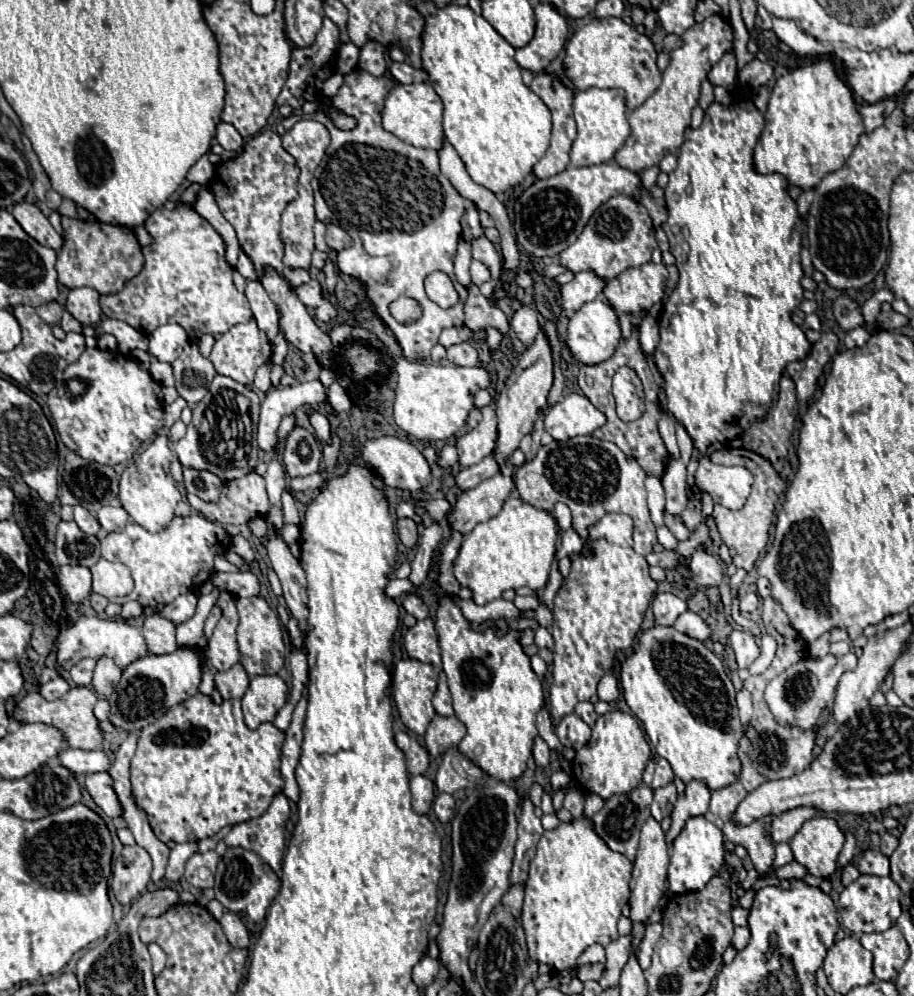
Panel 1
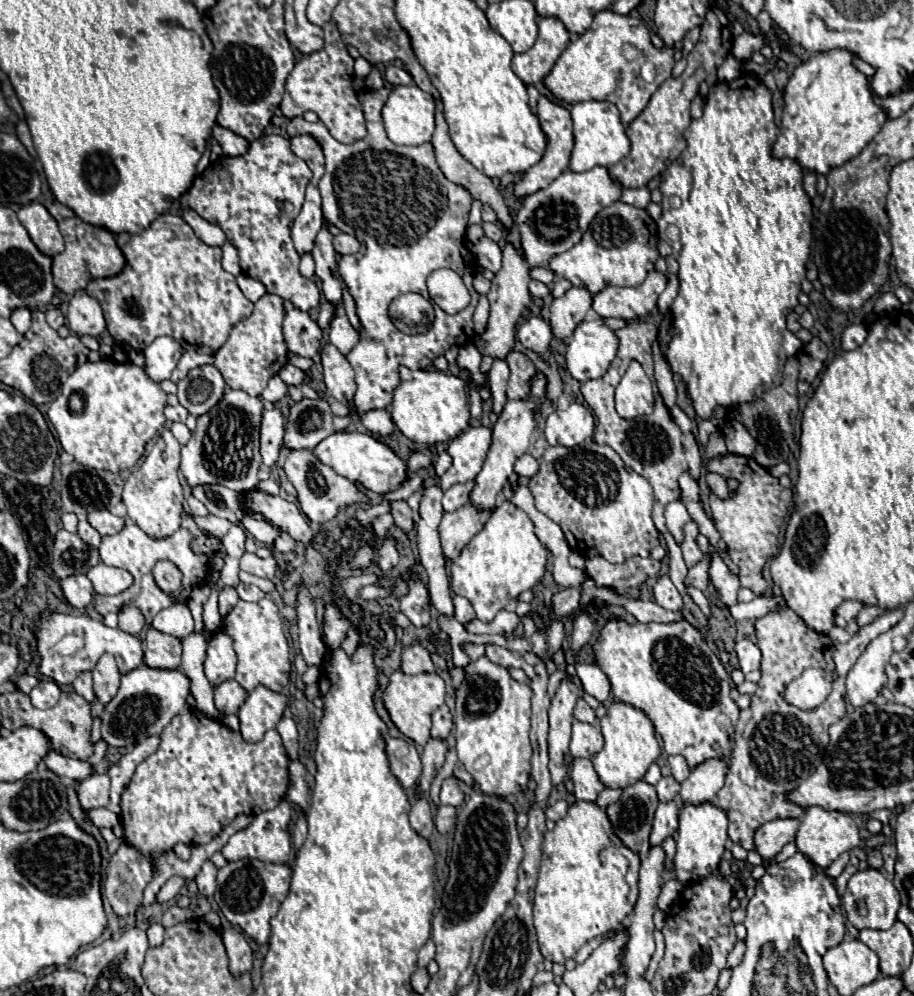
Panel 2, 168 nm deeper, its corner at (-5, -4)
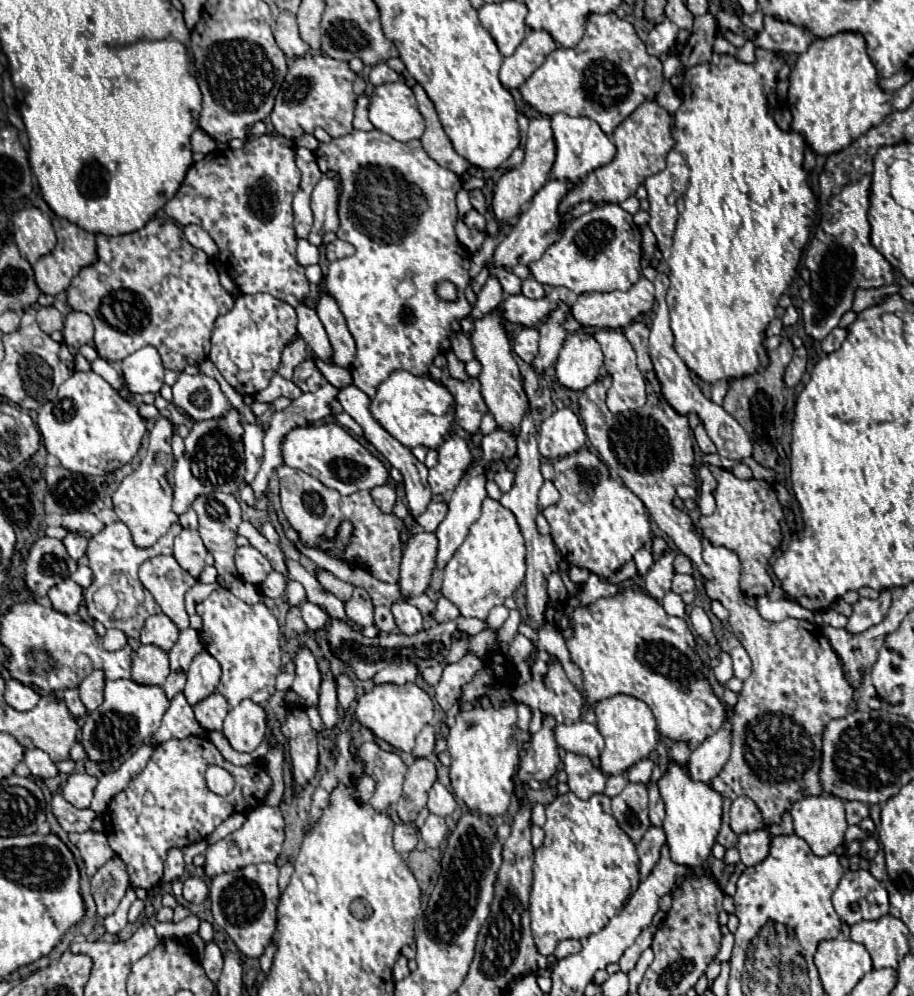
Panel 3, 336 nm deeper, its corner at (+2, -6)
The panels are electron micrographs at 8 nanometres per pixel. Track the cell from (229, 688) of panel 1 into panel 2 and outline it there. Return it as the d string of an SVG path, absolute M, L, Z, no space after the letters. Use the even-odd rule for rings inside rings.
M226 680L224 684L216 686L214 702L222 714L236 714L238 708L244 704L246 696L248 696L248 692L244 688L240 688L240 684L236 680Z

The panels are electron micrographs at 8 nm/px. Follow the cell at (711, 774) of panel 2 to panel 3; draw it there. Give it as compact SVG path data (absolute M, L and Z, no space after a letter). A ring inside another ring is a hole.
M725 690L725 694L721 696L721 702L725 706L725 722L721 724L721 730L717 730L709 738L705 738L705 742L701 742L701 746L697 746L693 750L693 754L687 762L691 776L701 782L711 782L721 772L721 768L725 766L725 762L729 760L729 754L731 754L729 712L737 704L737 694L731 690Z

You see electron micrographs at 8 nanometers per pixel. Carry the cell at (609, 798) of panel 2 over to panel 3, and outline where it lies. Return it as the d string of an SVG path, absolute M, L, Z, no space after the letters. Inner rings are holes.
M617 774L617 776L609 776L609 782L607 782L607 788L605 788L605 794L607 796L617 796L625 786L627 786L627 778L625 778L625 774Z

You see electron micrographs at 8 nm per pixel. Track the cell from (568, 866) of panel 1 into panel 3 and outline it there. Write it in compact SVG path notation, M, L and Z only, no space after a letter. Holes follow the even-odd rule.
M573 792L559 794L551 804L545 806L547 822L543 826L545 840L535 850L533 866L533 890L531 890L531 930L535 946L541 954L553 954L559 940L565 938L587 938L601 930L609 916L617 914L627 898L639 884L639 858L633 840L617 826L617 820L611 812L611 798L605 794L593 794L589 800L579 800Z

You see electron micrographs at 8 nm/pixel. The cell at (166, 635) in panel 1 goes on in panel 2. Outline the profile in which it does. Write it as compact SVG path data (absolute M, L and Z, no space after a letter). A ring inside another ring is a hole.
M152 626L144 640L144 664L150 668L180 668L182 642L176 636L156 632Z

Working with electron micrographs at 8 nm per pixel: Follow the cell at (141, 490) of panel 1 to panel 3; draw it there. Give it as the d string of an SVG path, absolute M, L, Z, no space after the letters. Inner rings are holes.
M159 416L149 430L147 456L141 460L135 472L123 478L123 482L113 494L115 514L131 530L131 536L137 548L153 546L169 530L171 524L179 522L179 516L171 510L173 490L171 490L171 484L167 482L167 472L173 468L173 452L171 452L173 434L175 434L173 422L165 416Z

